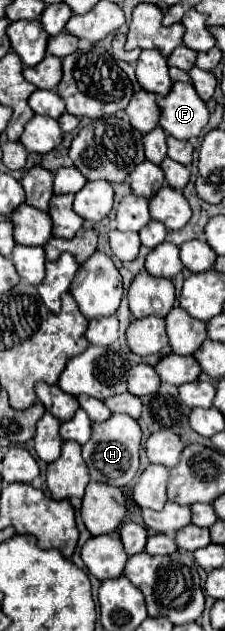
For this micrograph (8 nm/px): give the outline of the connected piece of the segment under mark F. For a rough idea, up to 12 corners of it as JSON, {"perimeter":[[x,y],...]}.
{"perimeter":[[191,83],[159,97],[159,125],[175,139],[199,137],[209,109]]}

